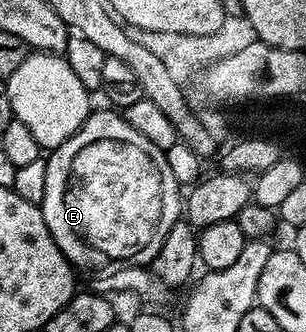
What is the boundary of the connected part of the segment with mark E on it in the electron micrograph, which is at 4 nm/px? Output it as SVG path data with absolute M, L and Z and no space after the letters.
M116 109L93 110L88 120L47 156L46 193L39 209L46 225L69 263L103 268L107 259L116 265L148 265L162 249L166 233L182 215L182 187L174 181L164 151L142 137Z

